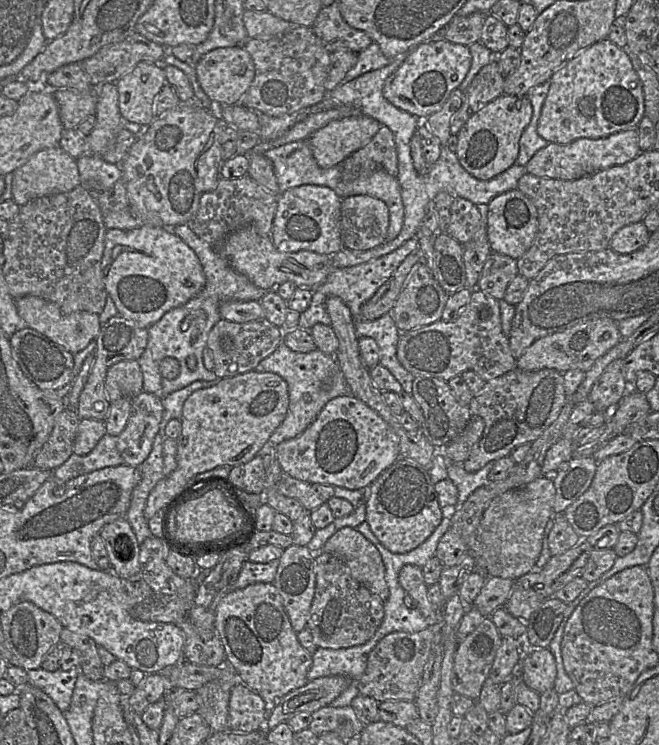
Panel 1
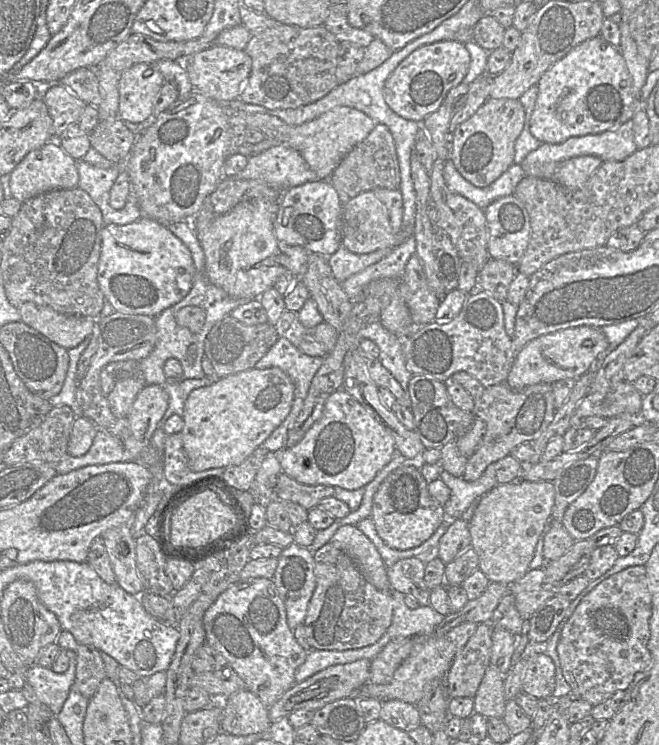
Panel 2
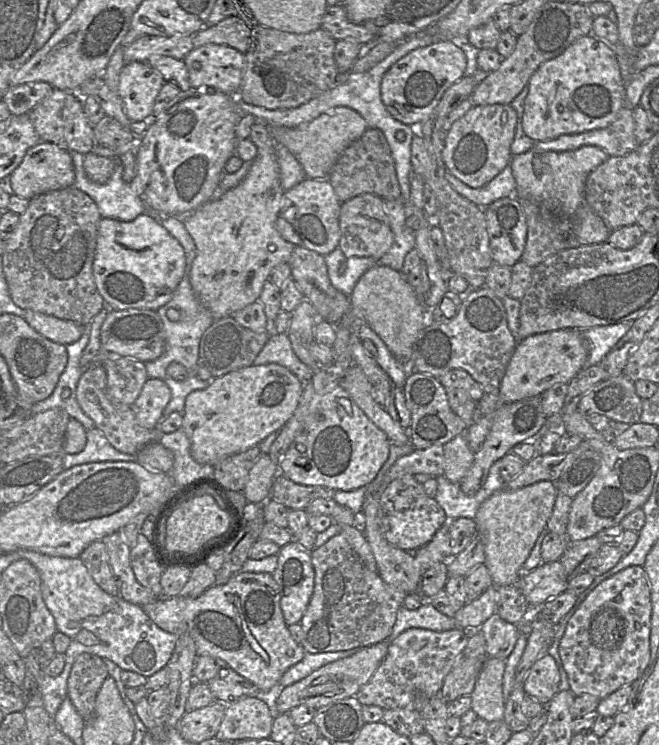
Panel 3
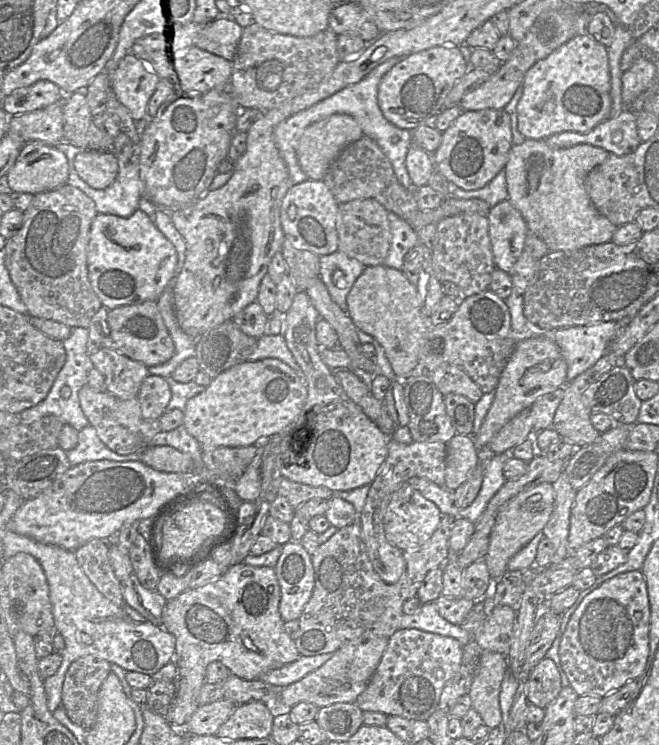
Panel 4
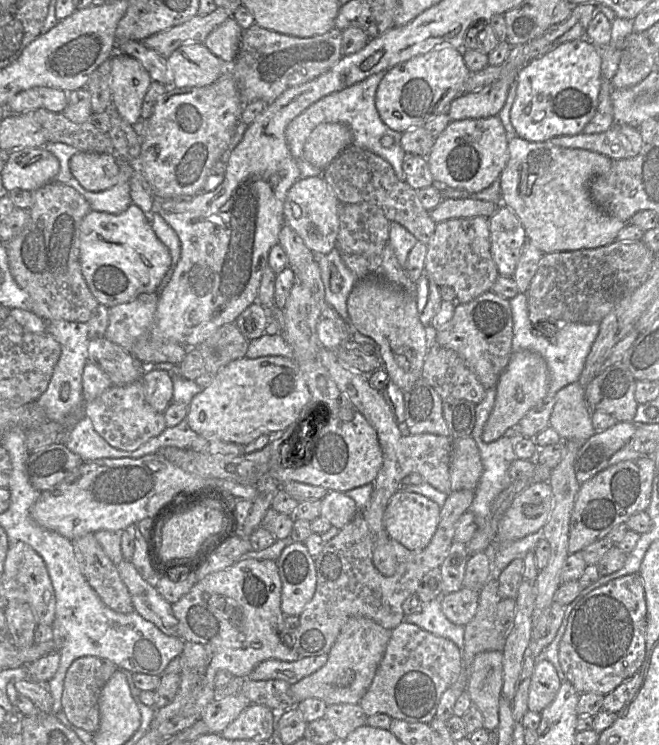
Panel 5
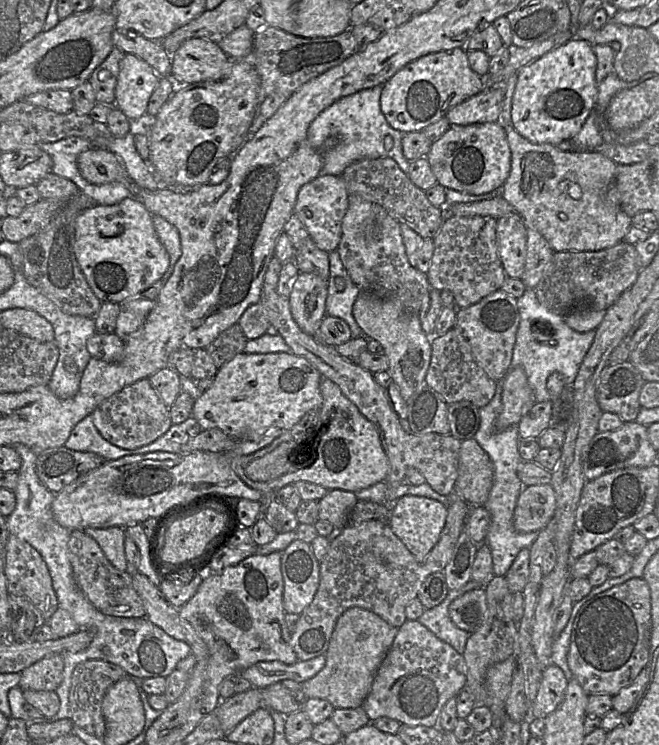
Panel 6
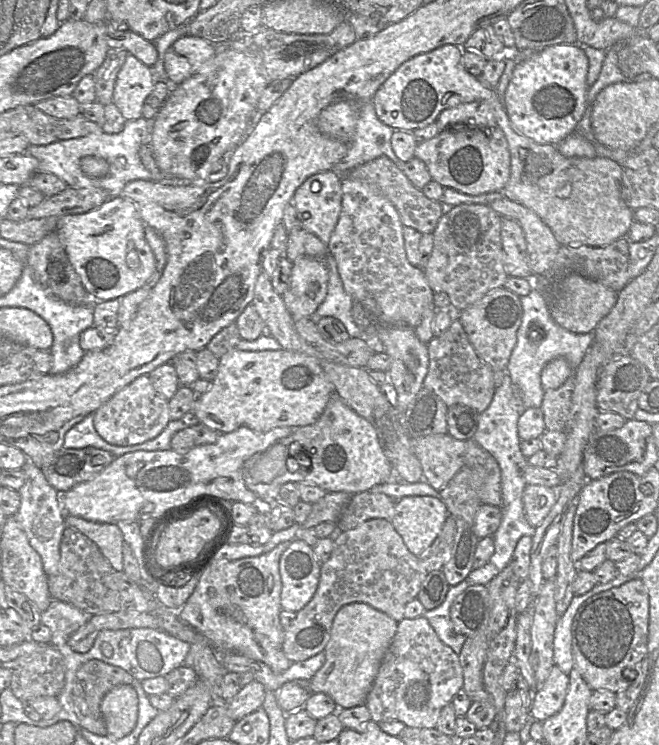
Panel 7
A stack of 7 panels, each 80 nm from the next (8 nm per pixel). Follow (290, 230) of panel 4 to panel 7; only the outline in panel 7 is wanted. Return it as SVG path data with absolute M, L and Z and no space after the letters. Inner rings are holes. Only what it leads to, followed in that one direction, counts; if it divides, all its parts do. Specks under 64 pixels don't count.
M329 170L319 172L307 178L295 191L293 204L302 216L302 227L316 235L325 245L329 242L336 227L342 206L342 176ZM313 181L318 181L321 188L318 192L311 190Z

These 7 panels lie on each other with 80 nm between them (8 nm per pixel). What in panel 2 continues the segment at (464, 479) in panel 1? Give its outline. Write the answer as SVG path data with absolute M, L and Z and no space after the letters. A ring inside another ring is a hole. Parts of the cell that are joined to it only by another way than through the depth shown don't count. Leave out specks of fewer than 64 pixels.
M491 463L481 477L473 482L468 482L463 477L455 477L447 471L441 473L440 479L451 490L449 500L443 505L446 519L460 519L475 500L480 500L498 485L495 463Z

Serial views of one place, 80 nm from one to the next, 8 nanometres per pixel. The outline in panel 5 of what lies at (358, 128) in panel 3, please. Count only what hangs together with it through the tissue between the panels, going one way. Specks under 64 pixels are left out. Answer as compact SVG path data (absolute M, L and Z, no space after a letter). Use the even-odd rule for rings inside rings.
M321 123L307 138L304 157L314 166L325 170L350 144L352 144L352 132L347 125Z

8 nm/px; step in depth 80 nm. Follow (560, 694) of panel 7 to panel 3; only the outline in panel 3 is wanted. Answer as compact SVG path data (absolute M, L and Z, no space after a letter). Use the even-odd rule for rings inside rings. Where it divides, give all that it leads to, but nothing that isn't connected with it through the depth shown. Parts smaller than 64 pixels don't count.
M548 654L537 660L529 669L522 688L526 695L547 705L559 692L560 673L554 658Z

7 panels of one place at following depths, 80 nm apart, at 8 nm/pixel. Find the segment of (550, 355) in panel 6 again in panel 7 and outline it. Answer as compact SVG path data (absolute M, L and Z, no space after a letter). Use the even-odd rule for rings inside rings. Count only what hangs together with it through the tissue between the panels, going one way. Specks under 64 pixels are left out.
M535 288L527 296L520 297L520 302L522 319L506 373L509 374L512 384L518 389L518 395L521 397L525 409L540 408L545 392L541 384L541 372L545 365L553 359L561 357L575 372L593 342L593 332L575 334L559 326L550 314L547 301Z

